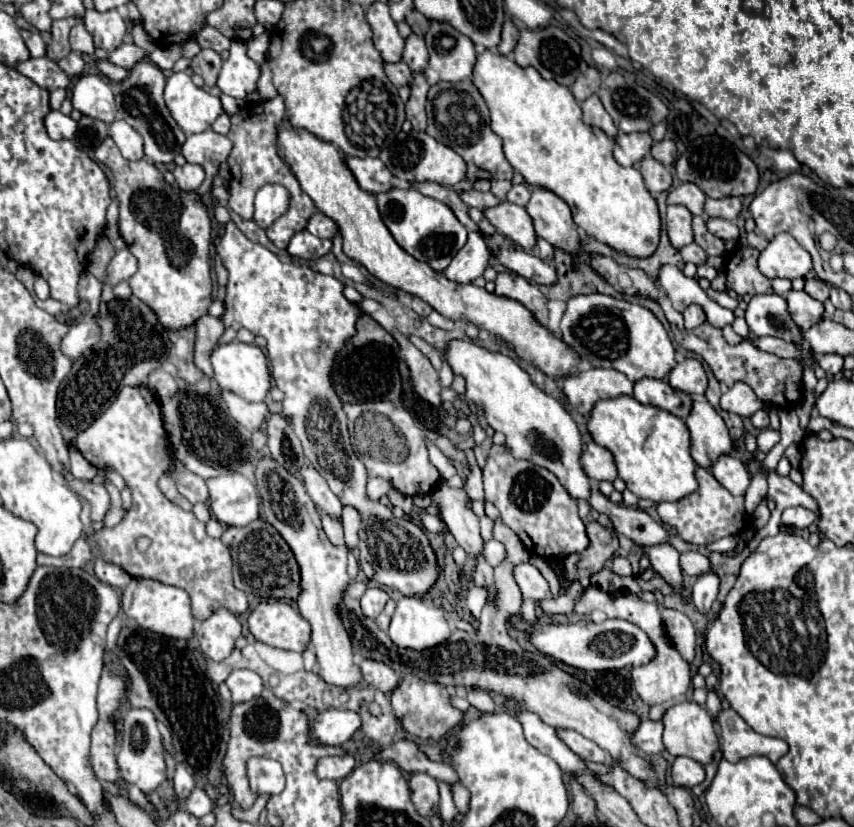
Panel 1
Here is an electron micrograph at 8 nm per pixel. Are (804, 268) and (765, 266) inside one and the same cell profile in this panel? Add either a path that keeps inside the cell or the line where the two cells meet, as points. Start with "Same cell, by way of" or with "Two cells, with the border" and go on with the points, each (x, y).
Same cell, by way of (785, 266), (776, 262)

